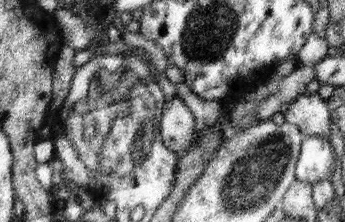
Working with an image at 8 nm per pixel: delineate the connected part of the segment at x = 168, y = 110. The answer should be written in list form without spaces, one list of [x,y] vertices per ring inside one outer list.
[[[181,96],[167,100],[162,110],[161,135],[167,148],[174,153],[188,150],[198,133],[195,131],[195,117]]]

